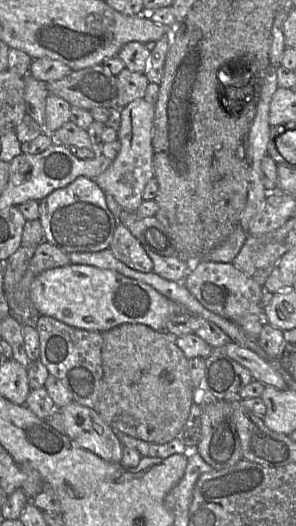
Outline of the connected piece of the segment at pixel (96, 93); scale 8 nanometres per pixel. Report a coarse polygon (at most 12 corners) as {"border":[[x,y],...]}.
{"border":[[103,65],[47,83],[90,111],[118,109],[117,77]]}

